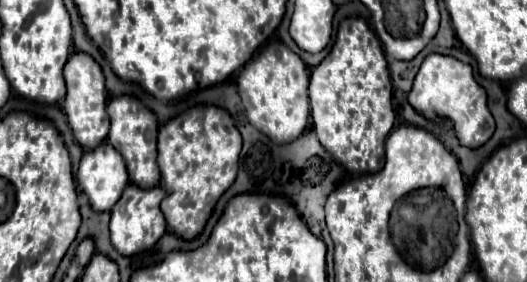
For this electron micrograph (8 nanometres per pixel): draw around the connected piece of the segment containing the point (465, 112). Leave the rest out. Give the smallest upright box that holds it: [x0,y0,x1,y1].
[409,54,495,148]

